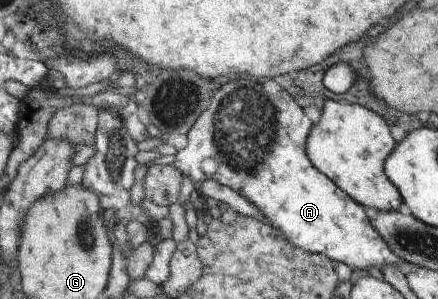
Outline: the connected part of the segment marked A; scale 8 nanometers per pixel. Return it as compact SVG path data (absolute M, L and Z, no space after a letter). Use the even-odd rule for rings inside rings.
M235 80L217 90L211 100L211 106L188 132L186 147L175 155L174 164L184 176L191 178L196 186L207 179L213 179L238 192L290 241L308 251L326 254L332 262L343 262L351 271L358 268L368 272L371 266L379 270L385 265L404 269L404 262L389 250L387 243L372 227L370 211L349 198L311 162L306 148L313 125L289 92L279 90L271 94L265 92L263 83L255 80Z

